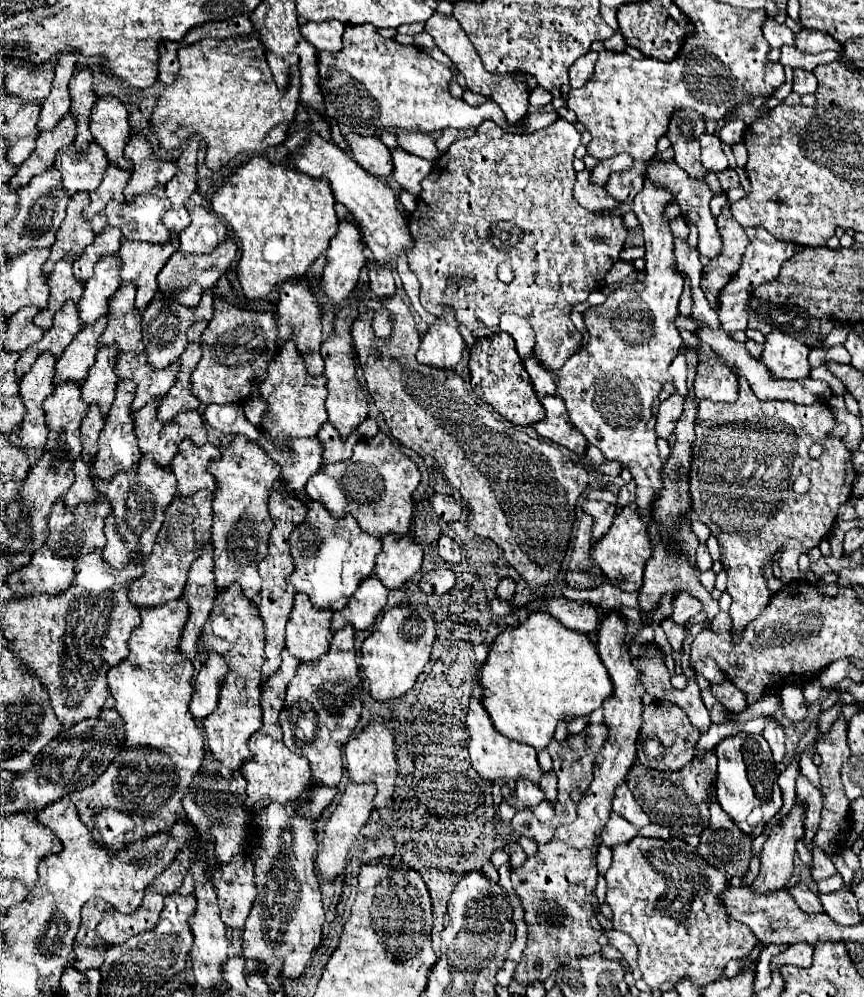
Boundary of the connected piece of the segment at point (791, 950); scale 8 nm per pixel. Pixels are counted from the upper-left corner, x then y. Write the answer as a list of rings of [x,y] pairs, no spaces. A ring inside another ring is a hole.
[[[797,943],[797,945],[789,945],[785,951],[781,951],[779,955],[775,955],[771,959],[771,969],[781,967],[781,965],[799,965],[799,967],[809,967],[813,957],[813,945],[809,943]]]

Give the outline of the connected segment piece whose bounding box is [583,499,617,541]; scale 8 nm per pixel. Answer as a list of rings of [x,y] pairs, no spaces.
[[[589,499],[589,501],[583,503],[583,511],[587,511],[595,519],[591,535],[593,535],[593,541],[597,541],[609,531],[611,523],[613,523],[613,517],[617,513],[617,507],[607,503],[607,501],[591,501]]]

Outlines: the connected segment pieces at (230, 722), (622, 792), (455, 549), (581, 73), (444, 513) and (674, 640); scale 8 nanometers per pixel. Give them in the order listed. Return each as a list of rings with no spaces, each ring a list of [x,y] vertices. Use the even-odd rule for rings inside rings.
[[[227,587],[227,591],[221,591],[217,595],[199,643],[207,653],[213,651],[227,657],[227,663],[231,667],[221,687],[219,705],[211,715],[203,719],[203,727],[213,757],[221,765],[239,771],[243,763],[251,761],[247,741],[251,733],[261,727],[261,667],[265,663],[265,651],[263,621],[259,619],[259,609],[239,591],[239,587]]]
[[[621,783],[615,791],[615,799],[613,799],[613,811],[619,813],[621,817],[625,817],[631,825],[635,825],[637,829],[649,825],[649,817],[647,813],[635,803],[635,797],[631,795],[629,787],[625,783]]]
[[[441,533],[439,541],[437,541],[437,547],[439,547],[439,555],[443,557],[443,561],[447,561],[449,565],[457,565],[461,561],[461,547],[457,545],[457,541],[453,541],[449,535]]]
[[[589,51],[589,55],[583,55],[575,67],[571,67],[571,81],[569,85],[571,87],[581,87],[587,83],[587,77],[591,77],[591,71],[595,67],[595,61],[597,61],[597,53],[595,51]]]
[[[431,493],[427,499],[429,499],[429,503],[433,505],[435,513],[437,513],[437,515],[439,515],[443,521],[451,523],[451,521],[459,521],[459,519],[461,519],[463,507],[461,507],[459,503],[455,503],[455,499],[453,499],[451,495]]]
[[[665,619],[665,621],[661,621],[661,627],[663,627],[663,631],[665,631],[665,635],[667,635],[667,639],[669,639],[669,643],[671,643],[671,647],[675,649],[675,651],[681,651],[683,649],[683,639],[685,639],[685,635],[683,635],[683,625],[677,625],[673,619]]]

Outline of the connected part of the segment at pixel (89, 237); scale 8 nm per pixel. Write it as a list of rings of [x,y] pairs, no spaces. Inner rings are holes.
[[[75,195],[69,201],[67,215],[57,231],[57,243],[51,247],[51,255],[61,255],[61,259],[79,259],[87,245],[95,241],[89,223],[83,223],[81,211],[87,207],[89,195]]]

